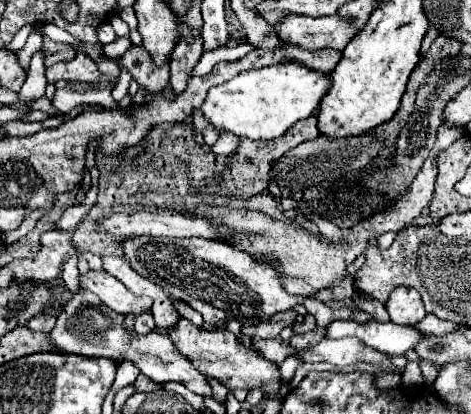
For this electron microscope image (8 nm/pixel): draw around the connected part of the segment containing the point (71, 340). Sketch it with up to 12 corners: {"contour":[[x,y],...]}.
{"contour":[[85,289],[49,331],[61,353],[129,359],[155,383],[211,397],[207,379],[159,331],[131,335]]}

